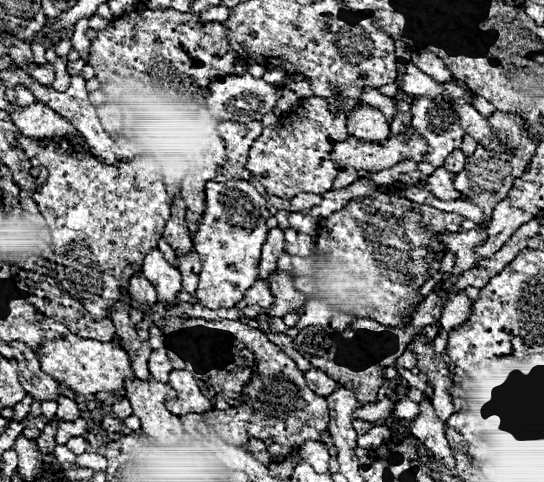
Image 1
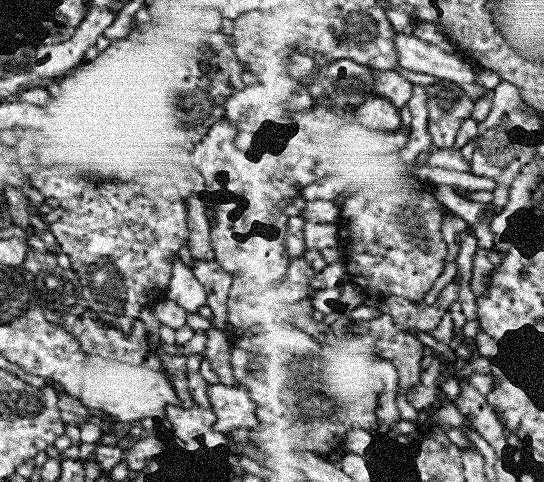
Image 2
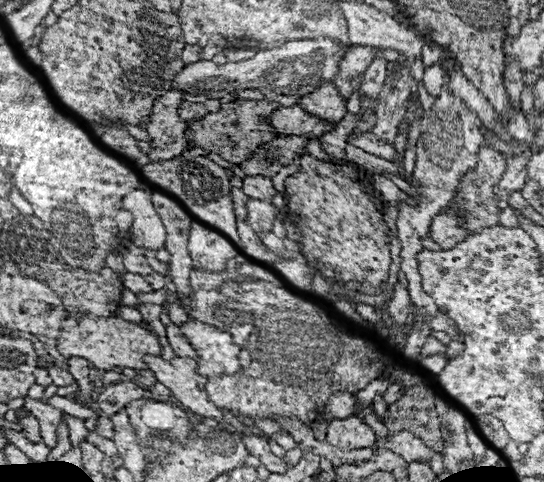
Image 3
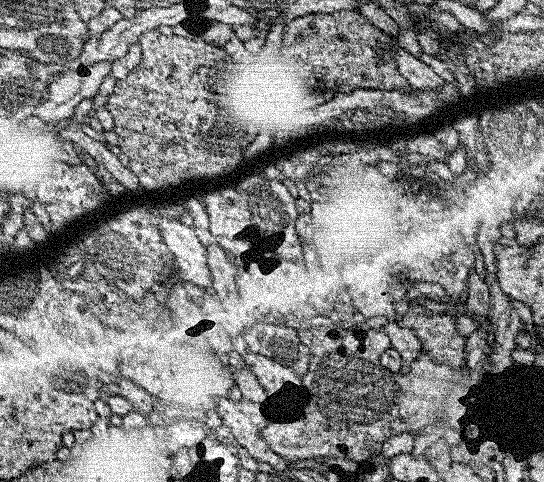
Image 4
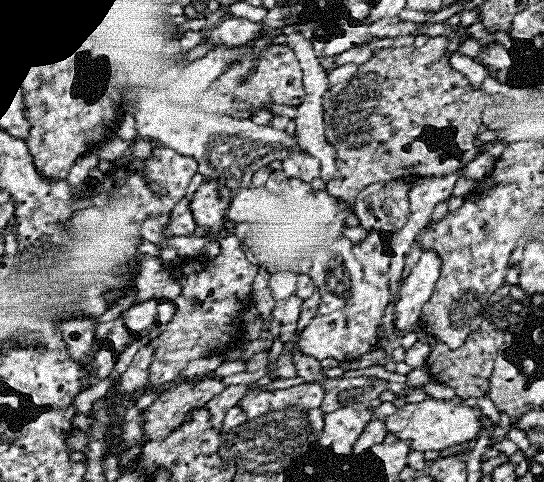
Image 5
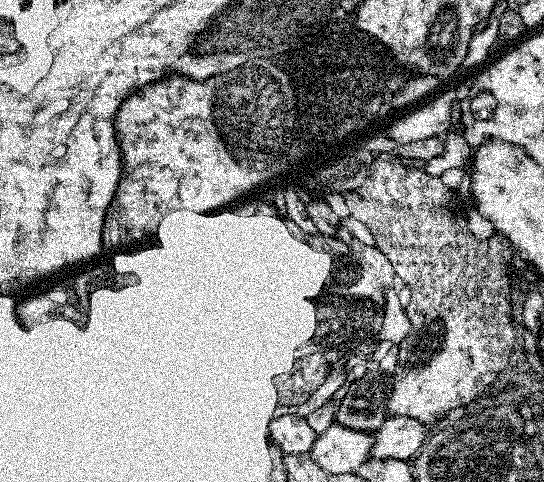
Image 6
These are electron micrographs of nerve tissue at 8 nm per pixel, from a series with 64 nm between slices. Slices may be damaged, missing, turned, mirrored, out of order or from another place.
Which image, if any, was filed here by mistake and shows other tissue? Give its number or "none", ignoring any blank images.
6

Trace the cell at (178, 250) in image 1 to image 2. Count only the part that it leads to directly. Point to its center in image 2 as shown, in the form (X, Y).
(201, 250)

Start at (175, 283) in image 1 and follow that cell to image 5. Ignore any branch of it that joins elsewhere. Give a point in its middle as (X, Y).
(418, 290)

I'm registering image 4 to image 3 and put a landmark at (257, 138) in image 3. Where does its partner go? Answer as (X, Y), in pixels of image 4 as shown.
(322, 154)

